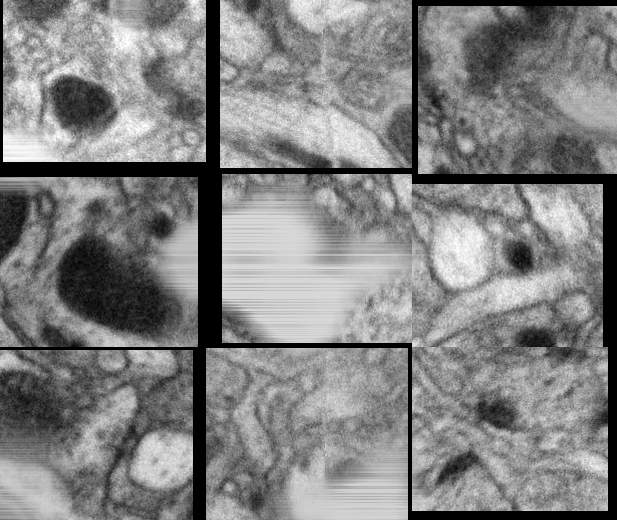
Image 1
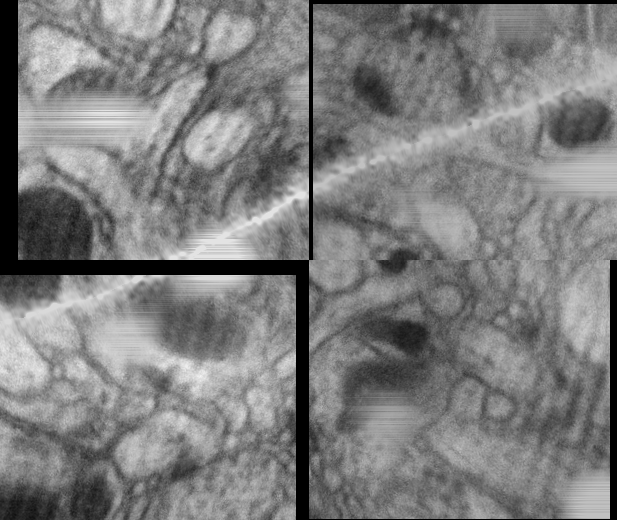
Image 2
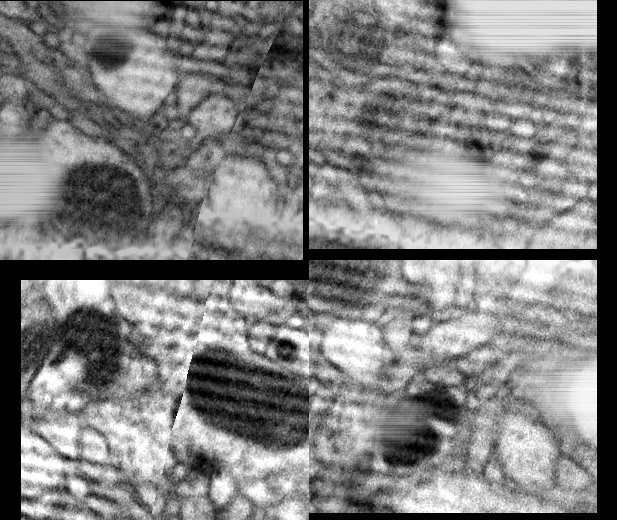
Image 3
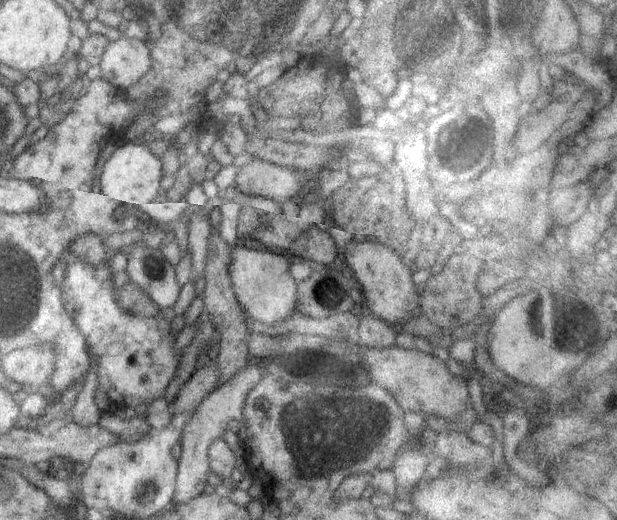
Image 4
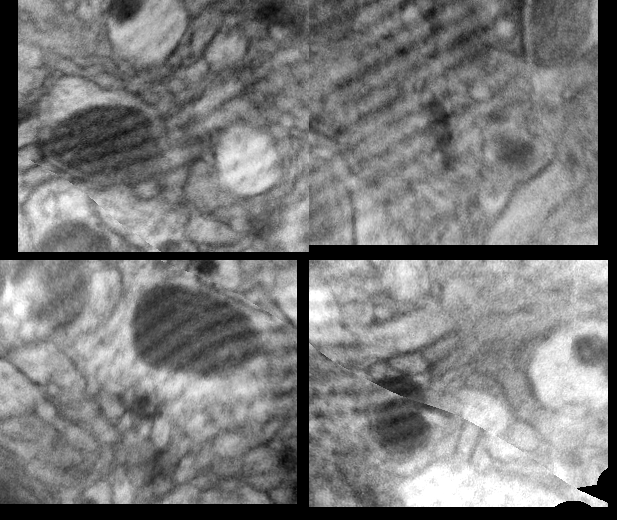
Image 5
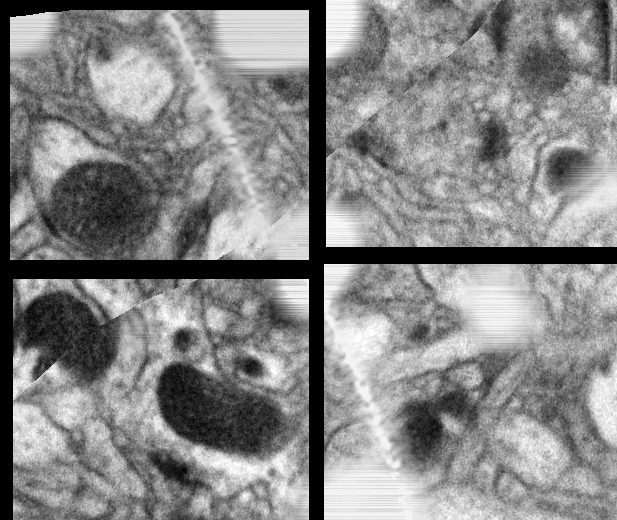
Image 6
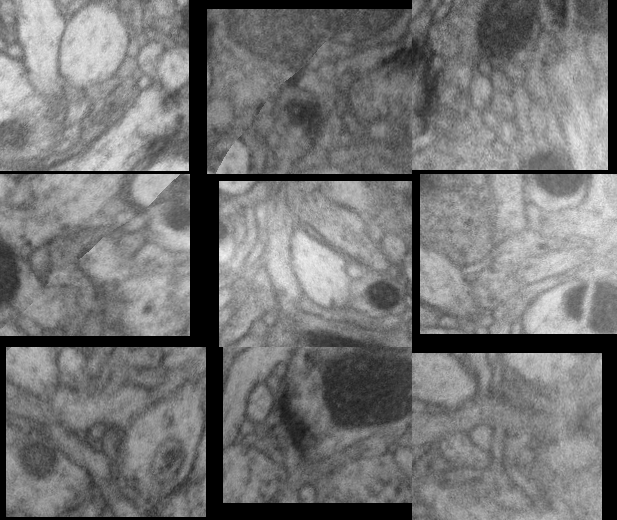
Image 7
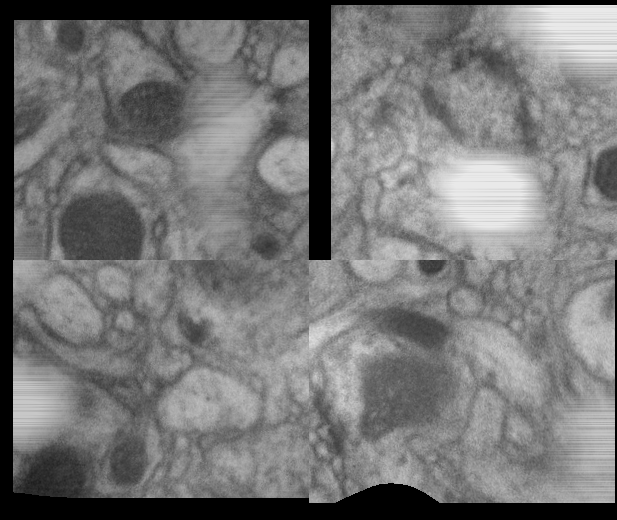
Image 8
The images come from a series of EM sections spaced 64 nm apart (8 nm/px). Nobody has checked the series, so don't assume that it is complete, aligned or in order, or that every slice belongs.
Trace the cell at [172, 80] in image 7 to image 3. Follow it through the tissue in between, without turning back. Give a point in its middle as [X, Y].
[217, 113]

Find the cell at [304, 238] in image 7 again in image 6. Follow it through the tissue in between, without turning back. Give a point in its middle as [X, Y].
[357, 342]

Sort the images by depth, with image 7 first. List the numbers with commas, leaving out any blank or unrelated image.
7, 4, 8, 2, 1, 6, 5, 3

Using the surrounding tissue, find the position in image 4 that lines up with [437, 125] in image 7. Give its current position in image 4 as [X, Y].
[361, 119]

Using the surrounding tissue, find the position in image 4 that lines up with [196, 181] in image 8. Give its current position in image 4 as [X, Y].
[84, 216]

